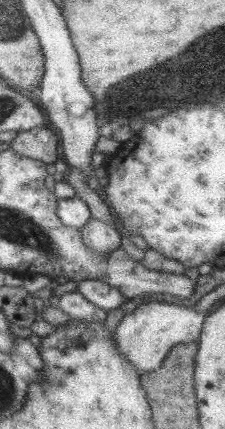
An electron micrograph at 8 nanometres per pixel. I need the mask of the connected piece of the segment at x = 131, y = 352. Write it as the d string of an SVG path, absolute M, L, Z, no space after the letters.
M150 300L139 304L131 313L126 313L121 318L113 331L113 338L120 353L128 358L138 373L152 371L160 367L171 347L198 338L206 313L208 312L194 310L192 307Z

